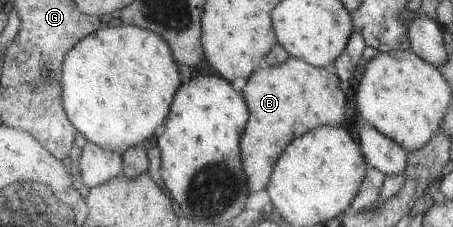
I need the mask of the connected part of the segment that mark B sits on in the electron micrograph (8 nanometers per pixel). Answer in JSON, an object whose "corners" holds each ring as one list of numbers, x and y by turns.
{"corners":[[289,57,278,65,262,65,246,78,240,95,245,101,248,119,239,137,239,158,241,158,240,167,245,177,247,196,266,190,273,165,289,141,312,128,334,127,340,124,345,116,347,103,345,94,339,89,339,81,340,79,330,67,314,67,295,57]]}

